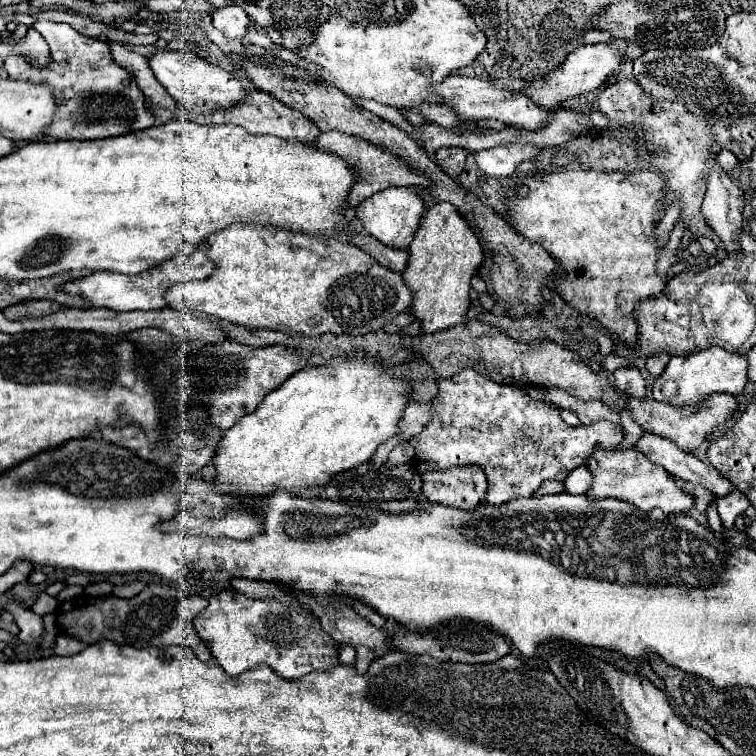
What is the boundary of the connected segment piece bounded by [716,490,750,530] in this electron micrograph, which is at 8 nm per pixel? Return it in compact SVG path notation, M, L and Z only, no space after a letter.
M734 490L732 494L716 500L716 510L718 510L726 530L734 528L736 516L740 516L748 506L750 506L750 502L748 502L748 498L740 490Z

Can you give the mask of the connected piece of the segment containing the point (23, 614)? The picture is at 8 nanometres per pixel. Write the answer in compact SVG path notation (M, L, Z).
M10 602L8 612L14 616L14 622L20 628L18 640L28 646L38 646L40 638L44 636L44 622L42 616L34 614L30 608L22 606L20 602Z

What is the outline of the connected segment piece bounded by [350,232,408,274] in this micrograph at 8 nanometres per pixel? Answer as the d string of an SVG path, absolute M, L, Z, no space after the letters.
M356 232L354 236L350 236L350 242L356 244L358 248L364 248L382 266L386 266L390 270L396 270L398 274L402 274L406 264L408 264L408 252L406 250L384 246L382 242L376 242L376 238L372 238L372 236L362 236L360 232Z

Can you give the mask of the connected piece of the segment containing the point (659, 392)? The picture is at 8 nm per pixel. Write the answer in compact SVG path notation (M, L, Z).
M710 346L692 354L672 356L664 374L654 380L652 396L654 400L668 402L672 406L682 406L688 402L700 402L714 392L740 394L748 382L748 360L742 354L726 352L720 346Z

